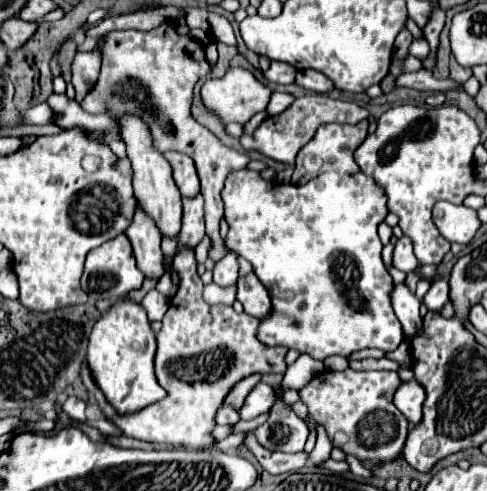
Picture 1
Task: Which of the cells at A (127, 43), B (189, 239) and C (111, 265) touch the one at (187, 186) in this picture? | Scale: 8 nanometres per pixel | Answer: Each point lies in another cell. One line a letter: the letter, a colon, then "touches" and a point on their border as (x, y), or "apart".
A: touches (193, 163)
B: touches (190, 197)
C: apart

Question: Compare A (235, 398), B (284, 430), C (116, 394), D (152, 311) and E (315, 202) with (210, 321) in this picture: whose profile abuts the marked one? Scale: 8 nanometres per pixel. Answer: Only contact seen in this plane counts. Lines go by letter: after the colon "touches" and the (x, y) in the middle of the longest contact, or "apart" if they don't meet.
A: touches (241, 380)
B: apart
C: touches (154, 376)
D: touches (167, 310)
E: touches (265, 344)

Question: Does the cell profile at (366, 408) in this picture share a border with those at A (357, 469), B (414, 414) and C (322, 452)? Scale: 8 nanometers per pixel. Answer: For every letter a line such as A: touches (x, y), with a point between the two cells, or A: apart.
A: touches (357, 458)
B: touches (396, 405)
C: touches (331, 442)

